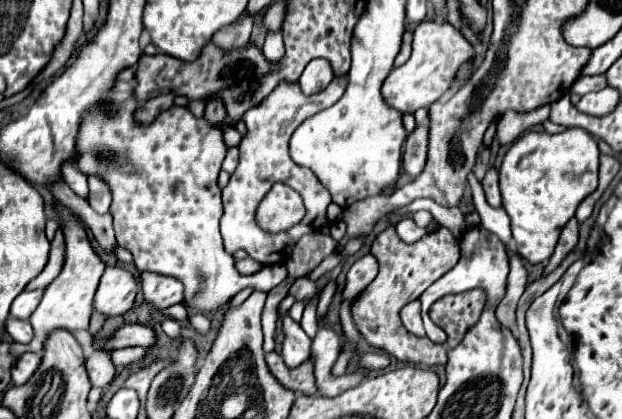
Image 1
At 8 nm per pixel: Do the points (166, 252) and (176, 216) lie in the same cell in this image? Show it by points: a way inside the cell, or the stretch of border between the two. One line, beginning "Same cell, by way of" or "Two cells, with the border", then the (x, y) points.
Same cell, by way of (176, 234)

